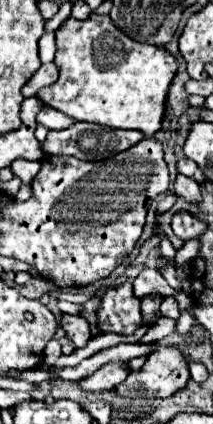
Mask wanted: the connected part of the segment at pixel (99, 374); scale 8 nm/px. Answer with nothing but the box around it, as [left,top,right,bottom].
[79,363,129,393]

